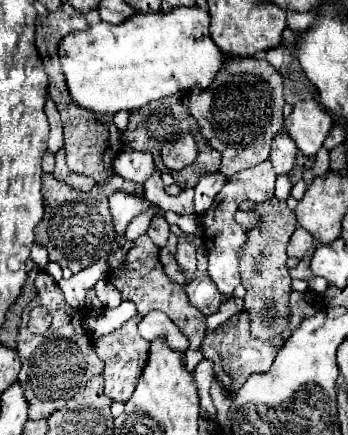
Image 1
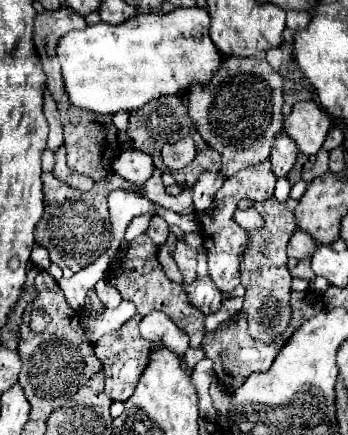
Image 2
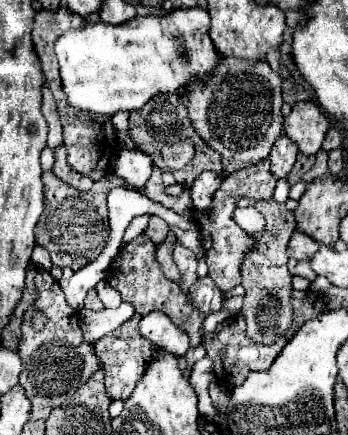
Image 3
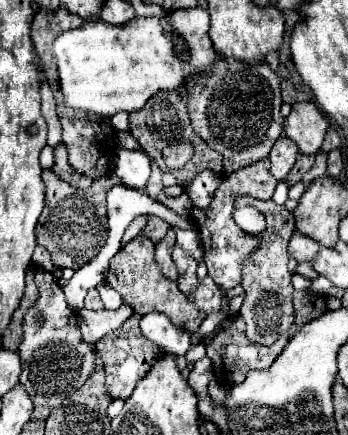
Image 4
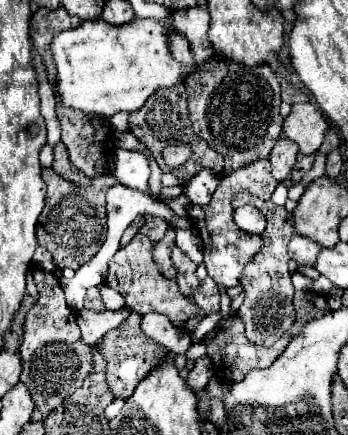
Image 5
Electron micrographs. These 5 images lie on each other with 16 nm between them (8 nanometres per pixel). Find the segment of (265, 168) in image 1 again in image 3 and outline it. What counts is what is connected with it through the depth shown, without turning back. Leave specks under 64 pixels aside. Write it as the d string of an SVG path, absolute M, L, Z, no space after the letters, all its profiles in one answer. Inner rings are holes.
M262 160L254 166L248 166L244 170L238 170L236 174L228 176L220 190L216 192L212 206L204 212L194 212L198 226L202 228L202 240L204 240L204 250L206 250L206 262L208 262L208 276L214 280L214 284L222 290L222 292L230 292L232 288L236 288L240 284L240 264L248 252L248 248L252 246L252 238L250 234L246 234L240 226L236 226L232 214L236 210L236 202L240 198L254 198L254 200L268 200L274 194L274 186L276 186L276 178L270 170L268 160Z

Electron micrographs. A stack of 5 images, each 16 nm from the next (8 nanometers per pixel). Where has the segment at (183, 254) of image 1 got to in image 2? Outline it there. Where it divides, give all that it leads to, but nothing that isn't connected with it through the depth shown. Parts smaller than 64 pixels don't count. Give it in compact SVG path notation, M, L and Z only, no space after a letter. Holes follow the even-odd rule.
M182 238L176 244L176 252L174 252L174 260L180 268L180 272L184 272L184 286L192 284L196 278L196 250L190 248Z

